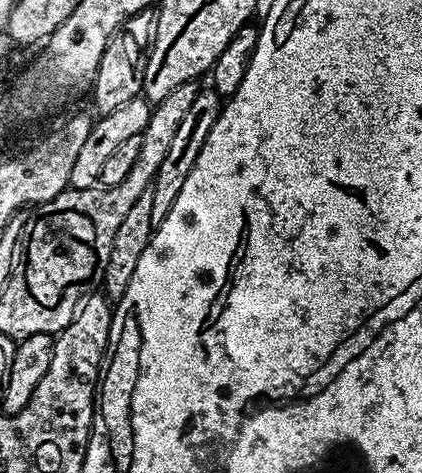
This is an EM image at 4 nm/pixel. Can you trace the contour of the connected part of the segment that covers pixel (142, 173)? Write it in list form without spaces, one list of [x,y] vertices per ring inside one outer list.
[[[197,81],[185,82],[178,85],[173,92],[168,92],[168,96],[164,96],[164,100],[153,103],[148,116],[148,124],[141,132],[140,153],[136,156],[136,164],[132,164],[128,176],[124,176],[124,180],[120,180],[120,184],[92,190],[71,190],[67,188],[60,191],[52,200],[46,202],[52,204],[52,210],[60,210],[60,204],[64,206],[64,204],[70,204],[70,202],[76,202],[78,208],[80,208],[80,204],[86,204],[82,208],[88,210],[90,216],[98,216],[98,220],[92,220],[90,230],[92,230],[92,240],[94,240],[94,248],[96,248],[96,258],[100,258],[104,265],[108,264],[108,252],[112,248],[112,236],[116,236],[116,228],[120,228],[120,220],[124,220],[128,208],[132,208],[132,204],[136,204],[136,200],[140,200],[142,193],[151,189],[160,163],[164,160],[164,155],[168,153],[168,147],[172,145],[176,131],[180,128],[180,123],[183,122],[190,105],[196,101],[199,89],[200,86]]]

